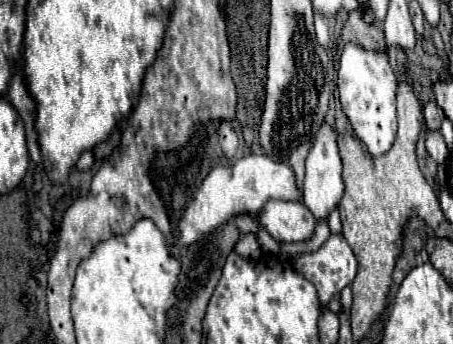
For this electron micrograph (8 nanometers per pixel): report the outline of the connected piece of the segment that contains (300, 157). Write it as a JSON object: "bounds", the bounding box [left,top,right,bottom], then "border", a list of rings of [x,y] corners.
{"bounds":[289,145,309,191],"border":[[[301,145],[293,151],[289,163],[295,171],[295,181],[297,181],[297,189],[301,191],[301,185],[303,185],[303,171],[305,171],[305,157],[307,157],[307,151],[309,151],[309,145]]]}

